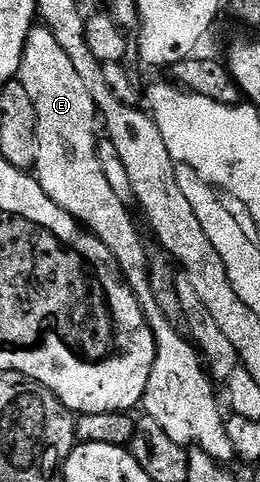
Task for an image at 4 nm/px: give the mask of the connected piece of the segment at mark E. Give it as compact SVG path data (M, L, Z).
M46 27L31 28L22 51L22 64L18 67L17 79L22 81L24 90L28 90L28 98L32 98L32 106L36 106L38 149L33 171L36 173L38 185L42 187L44 194L48 194L48 198L52 198L52 202L56 202L56 206L64 209L73 220L78 221L81 227L85 228L87 232L91 232L100 242L104 242L104 246L108 246L112 258L116 258L122 277L126 279L126 285L140 302L148 326L154 335L156 362L152 362L152 374L148 378L148 386L145 394L142 395L141 403L141 407L146 408L145 415L156 421L163 428L164 434L168 434L168 438L172 438L172 442L183 446L197 446L219 462L233 461L235 454L232 438L228 438L226 420L224 415L222 416L221 410L218 409L217 398L214 397L213 386L215 387L215 385L204 367L204 361L198 349L176 326L172 326L172 322L168 322L164 310L160 310L160 305L156 302L155 295L152 294L148 244L142 241L142 236L138 233L133 218L130 217L131 209L124 202L120 202L120 198L116 198L108 178L104 178L104 170L100 170L98 107L92 102L92 94L88 94L80 74L76 74L68 54L64 54L60 42L56 42L56 38Z

